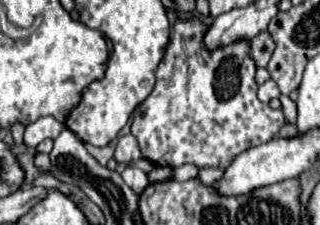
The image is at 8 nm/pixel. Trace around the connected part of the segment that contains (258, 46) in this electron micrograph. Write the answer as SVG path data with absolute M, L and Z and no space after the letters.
M269 31L259 33L257 37L253 37L253 41L251 41L251 57L255 59L257 67L267 67L269 65L273 49L275 49L275 41L273 41L273 37L269 37Z

